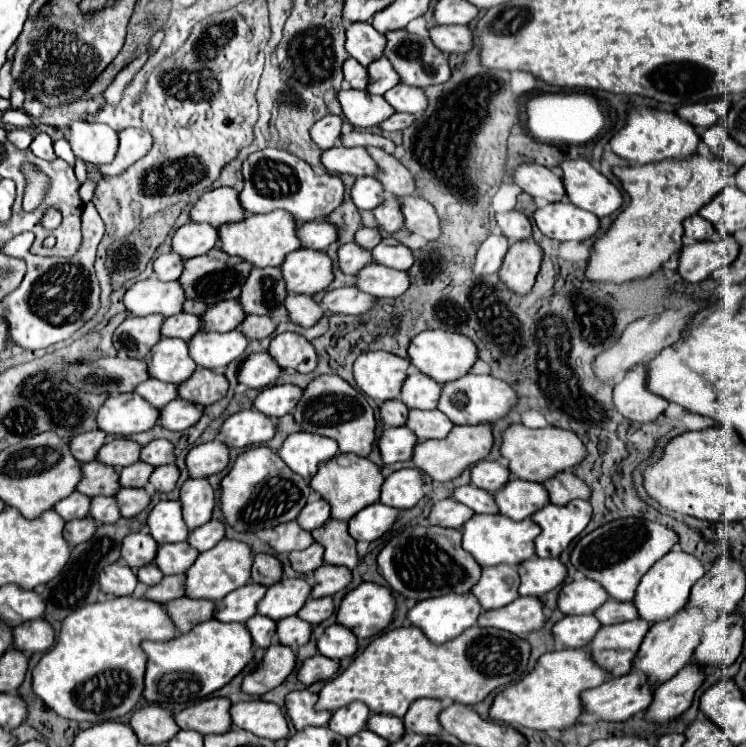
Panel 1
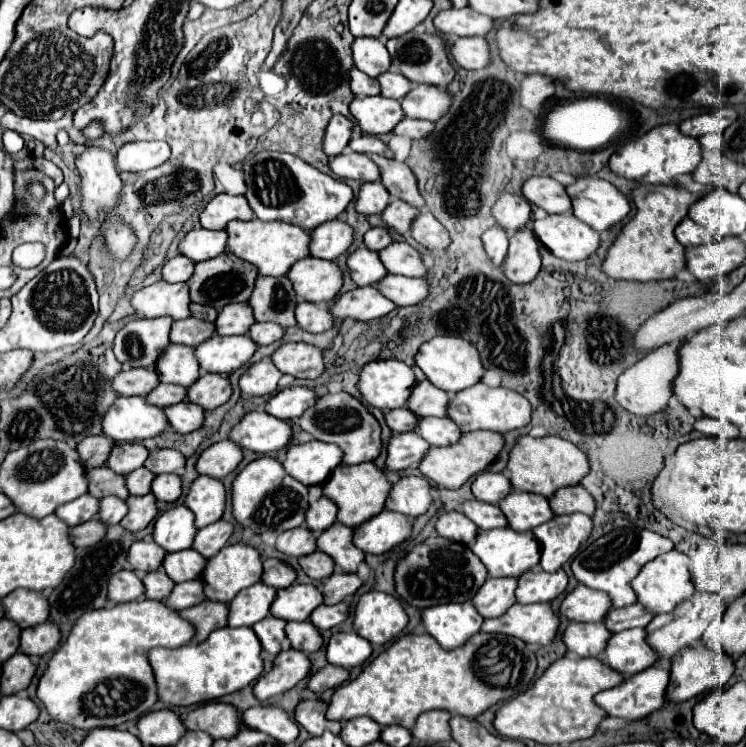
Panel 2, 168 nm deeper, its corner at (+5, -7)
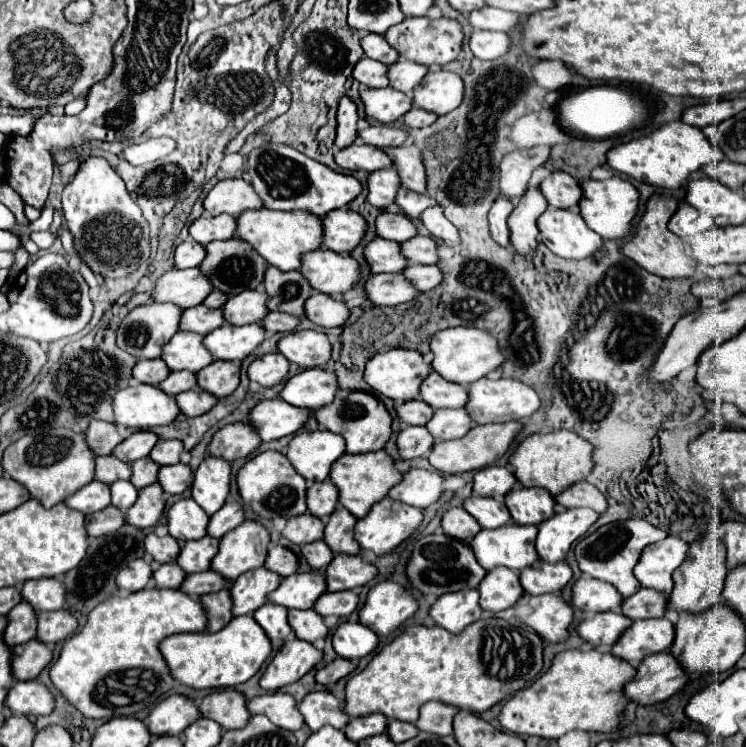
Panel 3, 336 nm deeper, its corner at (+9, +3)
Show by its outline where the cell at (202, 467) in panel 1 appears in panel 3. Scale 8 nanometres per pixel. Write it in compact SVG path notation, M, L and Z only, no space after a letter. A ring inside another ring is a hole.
M235 422L235 424L227 424L213 436L213 442L209 444L209 454L233 462L237 456L245 458L251 452L255 452L259 444L261 438L251 424Z

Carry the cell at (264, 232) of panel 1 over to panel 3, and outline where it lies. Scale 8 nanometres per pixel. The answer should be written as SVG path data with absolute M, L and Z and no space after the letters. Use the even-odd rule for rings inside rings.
M269 208L249 210L243 212L237 218L237 236L245 242L251 242L255 250L279 270L299 270L301 268L301 256L317 250L323 242L323 224L321 218L315 218L315 214L307 212L275 212Z

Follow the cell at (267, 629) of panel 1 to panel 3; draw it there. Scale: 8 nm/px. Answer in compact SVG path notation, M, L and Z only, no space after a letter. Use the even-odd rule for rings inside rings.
M267 602L253 614L253 618L265 630L265 634L271 638L275 648L279 648L283 644L283 640L291 634L291 626L287 622L287 608L283 608L283 606Z

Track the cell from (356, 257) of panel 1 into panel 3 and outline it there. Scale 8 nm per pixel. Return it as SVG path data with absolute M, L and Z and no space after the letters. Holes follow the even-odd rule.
M375 238L365 246L365 258L371 272L403 272L407 268L407 258L401 254L401 244L393 240Z

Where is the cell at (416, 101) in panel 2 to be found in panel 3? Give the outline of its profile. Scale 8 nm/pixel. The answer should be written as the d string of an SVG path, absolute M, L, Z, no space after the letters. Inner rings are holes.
M445 70L429 72L427 78L423 78L423 82L413 92L413 106L441 116L461 104L463 90L465 84L461 76Z

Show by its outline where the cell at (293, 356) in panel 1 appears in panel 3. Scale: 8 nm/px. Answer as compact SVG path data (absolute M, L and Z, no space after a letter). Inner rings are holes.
M299 330L287 334L279 342L279 352L283 352L289 362L299 364L301 368L317 368L327 364L331 358L331 342L323 332Z

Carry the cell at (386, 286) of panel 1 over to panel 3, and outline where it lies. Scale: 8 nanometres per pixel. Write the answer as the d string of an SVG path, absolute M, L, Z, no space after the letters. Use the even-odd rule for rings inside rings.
M407 266L403 270L403 276L411 282L415 282L415 286L419 286L421 292L433 290L435 286L439 286L443 282L443 272L439 266Z

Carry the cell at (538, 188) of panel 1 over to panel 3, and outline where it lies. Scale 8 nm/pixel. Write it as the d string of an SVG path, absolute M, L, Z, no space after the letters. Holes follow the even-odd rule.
M553 172L539 186L541 186L547 202L555 208L567 208L567 210L577 208L581 196L583 196L579 180L575 180L567 172Z

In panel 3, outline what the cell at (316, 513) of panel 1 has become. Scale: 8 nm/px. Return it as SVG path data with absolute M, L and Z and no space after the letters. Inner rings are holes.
M331 480L315 482L307 490L307 508L317 518L327 518L335 510L337 500L339 500L339 490L333 486Z

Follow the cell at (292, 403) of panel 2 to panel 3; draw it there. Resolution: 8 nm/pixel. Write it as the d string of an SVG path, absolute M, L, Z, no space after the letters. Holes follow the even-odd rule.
M311 368L289 378L281 392L281 398L293 406L317 410L331 404L337 390L339 384L333 372L327 372L323 368Z

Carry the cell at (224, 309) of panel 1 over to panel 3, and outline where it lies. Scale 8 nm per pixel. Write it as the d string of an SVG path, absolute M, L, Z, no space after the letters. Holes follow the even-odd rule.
M243 290L241 294L229 298L223 306L225 318L235 326L261 322L269 314L267 300L269 296L263 290Z

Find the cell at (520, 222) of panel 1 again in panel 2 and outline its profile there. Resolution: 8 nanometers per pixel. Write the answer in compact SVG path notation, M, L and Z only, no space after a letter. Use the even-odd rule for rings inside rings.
M503 192L497 200L497 204L491 208L491 214L507 234L515 234L517 230L525 228L531 218L531 206L523 196Z

